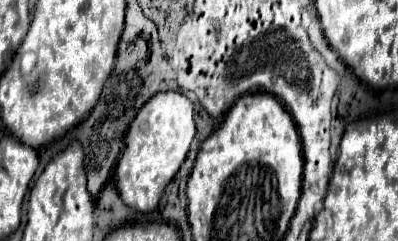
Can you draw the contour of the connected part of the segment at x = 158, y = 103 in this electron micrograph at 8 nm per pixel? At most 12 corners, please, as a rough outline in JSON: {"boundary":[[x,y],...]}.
{"boundary":[[159,92],[115,168],[123,202],[157,208],[195,136],[193,102]]}

